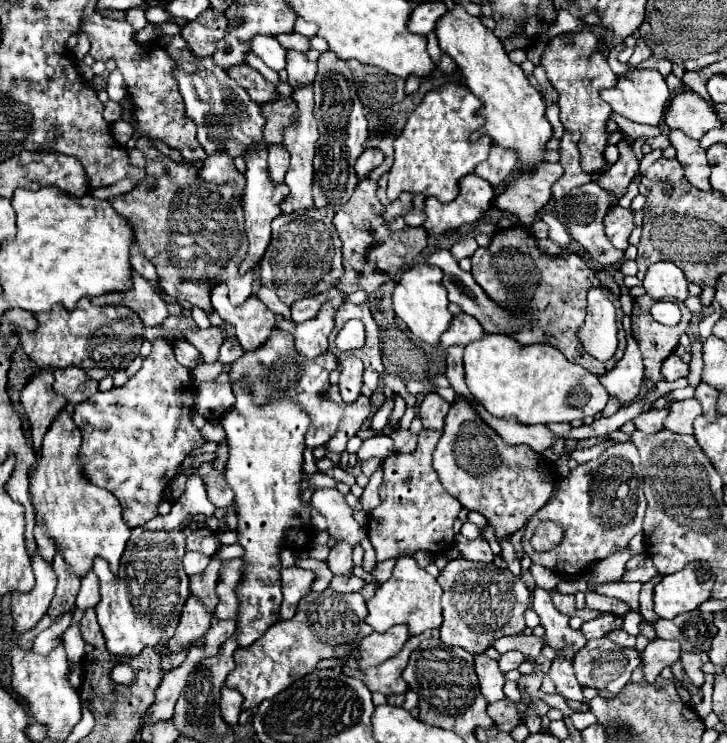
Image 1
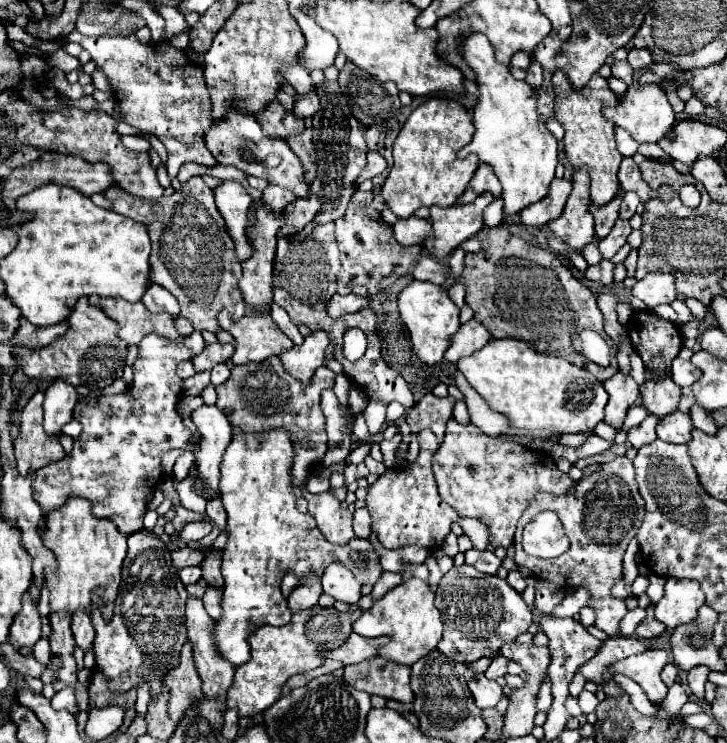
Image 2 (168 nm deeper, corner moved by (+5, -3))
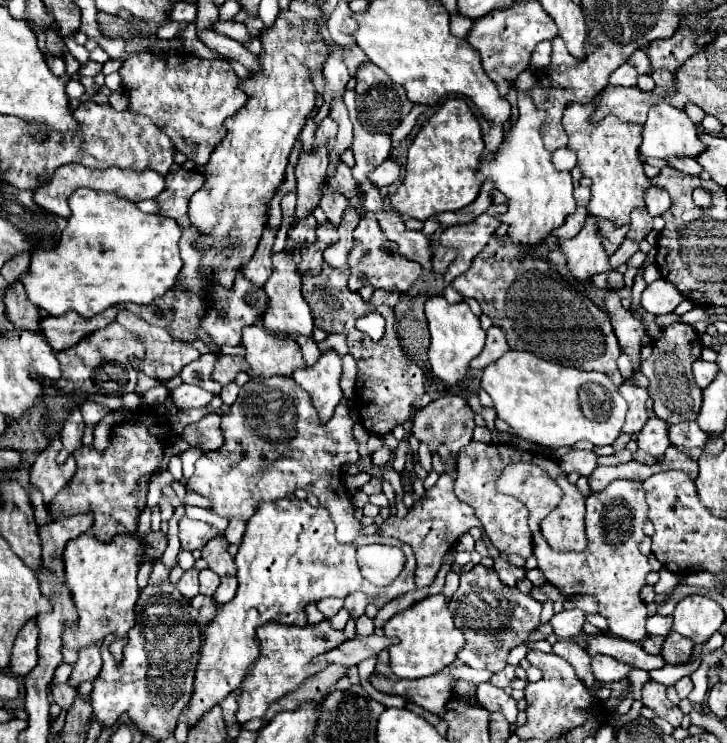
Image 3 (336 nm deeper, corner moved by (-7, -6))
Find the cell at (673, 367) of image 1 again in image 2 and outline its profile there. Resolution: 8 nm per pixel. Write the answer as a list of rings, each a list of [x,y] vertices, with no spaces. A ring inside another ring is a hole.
[[[676,357],[672,361],[672,379],[678,387],[690,387],[700,379],[700,369],[696,369],[690,361],[682,361],[680,357]]]

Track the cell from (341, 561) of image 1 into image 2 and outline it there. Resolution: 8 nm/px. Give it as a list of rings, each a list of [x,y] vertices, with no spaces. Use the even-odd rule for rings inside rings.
[[[330,563],[322,575],[324,593],[332,595],[334,599],[354,605],[360,599],[360,583],[342,563]]]

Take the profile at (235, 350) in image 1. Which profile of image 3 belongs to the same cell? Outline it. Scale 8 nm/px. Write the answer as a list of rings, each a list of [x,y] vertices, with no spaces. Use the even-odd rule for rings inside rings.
[[[234,382],[222,388],[222,392],[220,392],[220,398],[224,400],[224,404],[226,404],[226,406],[232,406],[232,402],[238,398],[238,390],[240,390],[240,388],[238,388]]]

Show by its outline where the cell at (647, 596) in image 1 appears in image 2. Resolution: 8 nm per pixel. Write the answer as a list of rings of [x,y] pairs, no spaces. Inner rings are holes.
[[[652,603],[646,607],[646,613],[648,613],[648,615],[646,615],[646,619],[638,625],[636,635],[642,637],[642,639],[652,639],[652,637],[658,637],[660,633],[664,633],[666,627],[664,627],[660,621],[656,621],[656,617],[654,617],[654,605],[652,605]]]

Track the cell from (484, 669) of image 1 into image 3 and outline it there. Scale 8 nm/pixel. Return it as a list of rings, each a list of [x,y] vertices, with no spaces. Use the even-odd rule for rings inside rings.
[[[482,682],[478,688],[478,700],[482,704],[482,708],[486,708],[488,712],[500,712],[504,714],[504,718],[514,724],[516,716],[518,716],[518,708],[516,708],[516,700],[510,696],[508,690],[490,686],[490,682]]]

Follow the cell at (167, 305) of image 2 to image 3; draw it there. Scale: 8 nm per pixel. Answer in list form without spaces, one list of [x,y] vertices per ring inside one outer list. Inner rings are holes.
[[[196,328],[196,334],[200,336],[202,342],[208,344],[210,348],[210,354],[201,355],[196,362],[190,362],[184,370],[182,370],[182,380],[188,382],[188,384],[194,384],[194,386],[200,386],[212,394],[218,394],[222,390],[220,384],[216,384],[212,380],[211,375],[214,370],[214,366],[217,360],[217,352],[219,351],[218,346],[210,344],[210,336],[202,330],[202,328]]]

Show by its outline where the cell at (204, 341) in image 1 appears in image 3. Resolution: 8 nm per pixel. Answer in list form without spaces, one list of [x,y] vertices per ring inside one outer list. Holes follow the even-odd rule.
[[[218,356],[214,372],[212,372],[212,380],[220,382],[224,386],[224,384],[234,382],[238,372],[246,372],[246,370],[248,370],[248,364],[246,364],[244,358],[238,358],[238,356]]]

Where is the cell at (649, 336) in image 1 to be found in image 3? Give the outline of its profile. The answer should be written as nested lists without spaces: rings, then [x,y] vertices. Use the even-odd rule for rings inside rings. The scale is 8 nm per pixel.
[[[684,322],[664,328],[664,338],[656,340],[652,346],[652,356],[642,362],[640,370],[648,378],[648,394],[654,400],[654,414],[668,424],[680,424],[684,420],[694,420],[702,406],[702,390],[696,386],[692,376],[692,364],[700,358],[702,342],[696,330]]]

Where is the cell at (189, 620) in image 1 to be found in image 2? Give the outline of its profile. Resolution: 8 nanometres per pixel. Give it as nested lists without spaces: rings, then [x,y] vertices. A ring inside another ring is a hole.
[[[184,643],[180,651],[180,663],[172,671],[164,675],[164,683],[170,689],[170,701],[168,701],[168,713],[174,723],[180,721],[184,711],[192,705],[198,703],[202,695],[202,681],[194,665],[194,655],[192,655],[192,643]]]

